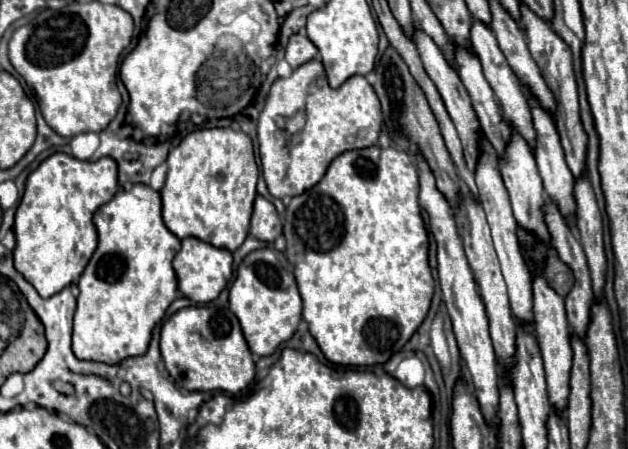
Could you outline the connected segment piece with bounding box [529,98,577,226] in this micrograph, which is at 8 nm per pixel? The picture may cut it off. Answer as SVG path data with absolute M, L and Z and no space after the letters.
M529 98L529 106L531 106L531 114L533 114L533 122L535 122L535 130L537 130L537 144L535 144L535 160L537 160L537 168L539 174L543 178L543 186L547 192L547 198L553 200L561 212L561 216L575 226L577 220L577 206L575 206L575 196L573 196L573 186L575 186L575 178L565 162L563 150L561 150L561 142L559 142L559 134L557 128L553 126L553 122L549 122L549 114L545 114L545 110L541 110L541 106L537 106L537 102L533 102L533 98Z

